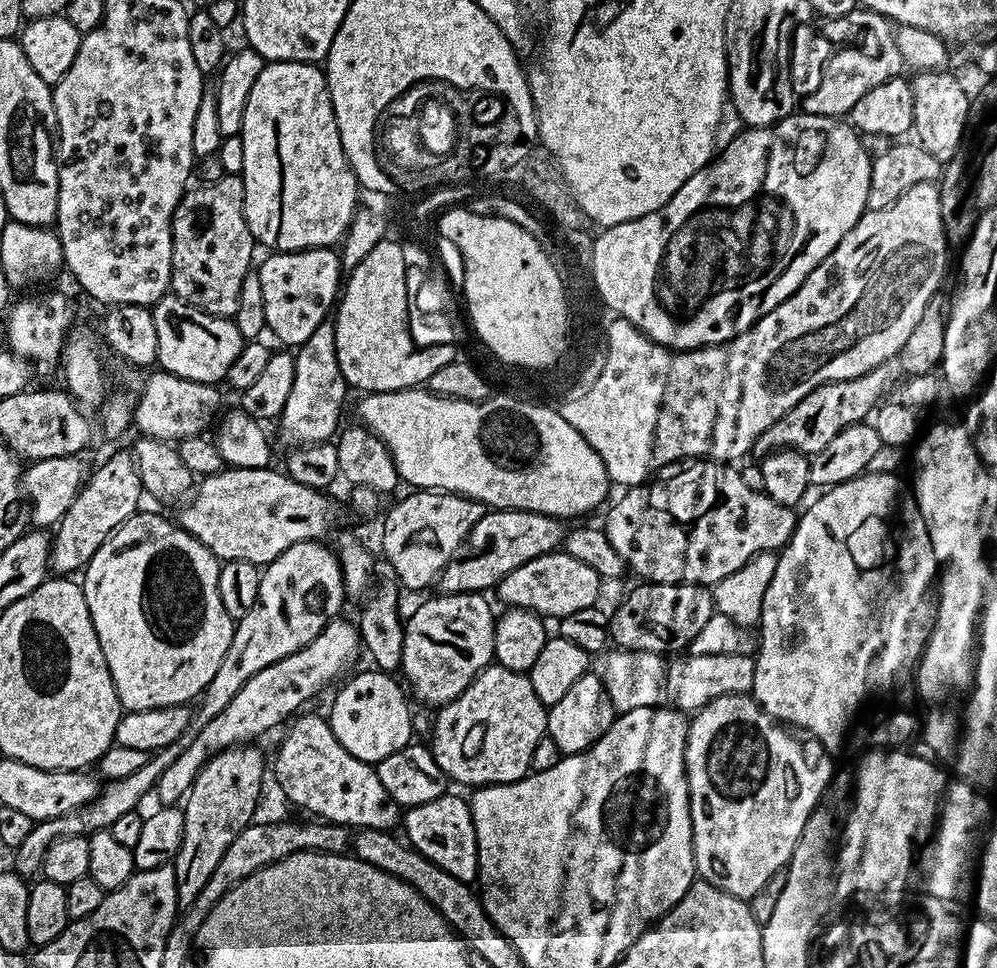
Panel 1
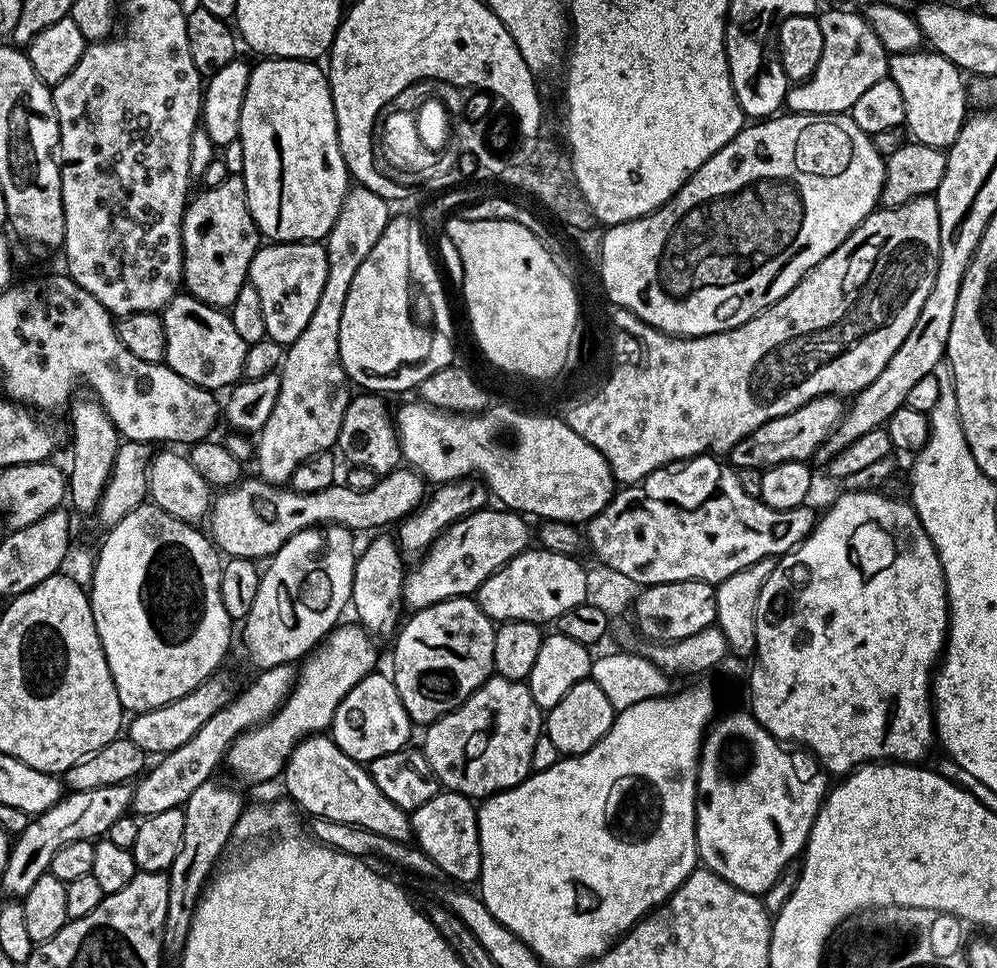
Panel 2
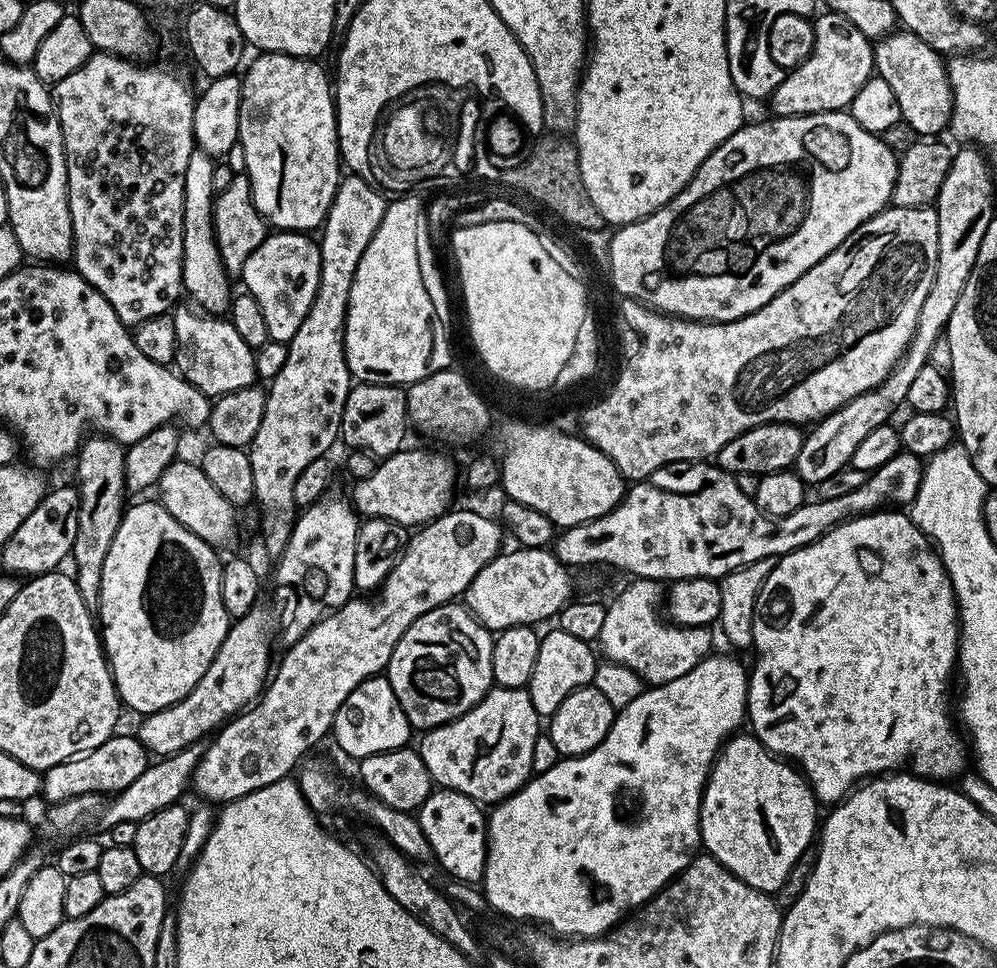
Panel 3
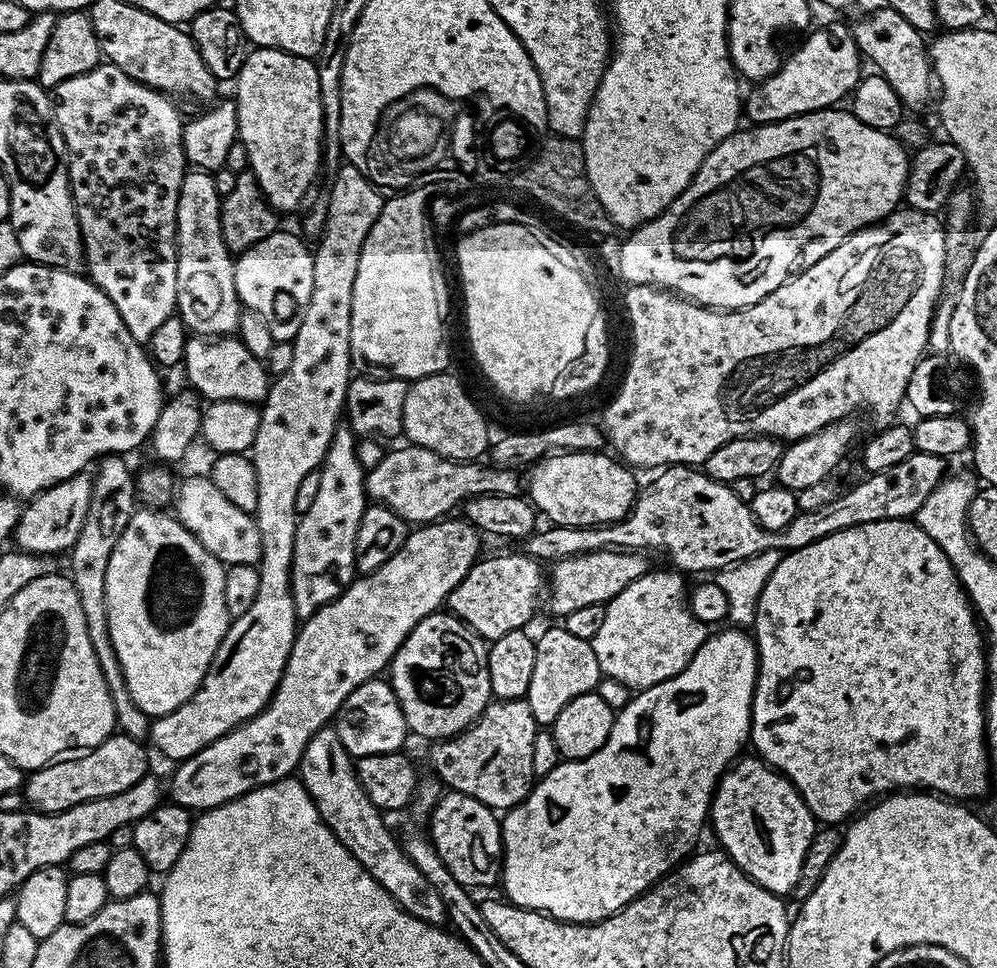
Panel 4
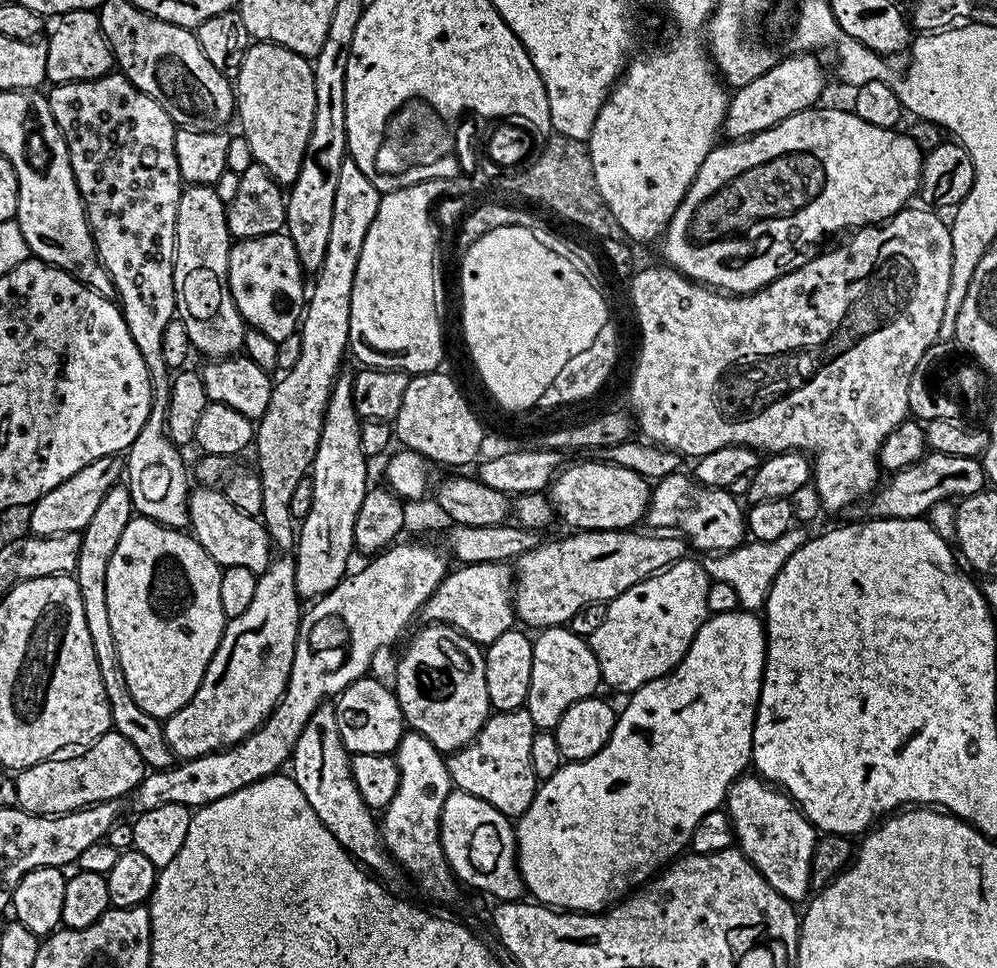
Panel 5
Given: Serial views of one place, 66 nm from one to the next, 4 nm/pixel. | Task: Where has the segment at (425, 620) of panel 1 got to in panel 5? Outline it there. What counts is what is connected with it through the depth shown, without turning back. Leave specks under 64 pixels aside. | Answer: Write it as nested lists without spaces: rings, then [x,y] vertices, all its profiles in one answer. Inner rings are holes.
[[[432,622],[424,627],[428,628],[422,629],[421,632],[409,642],[408,649],[405,650],[404,657],[401,658],[400,665],[396,668],[396,684],[394,683],[396,701],[400,704],[405,725],[407,725],[411,731],[422,734],[440,752],[451,754],[458,751],[459,748],[464,748],[468,744],[471,744],[472,739],[480,733],[482,726],[490,715],[490,705],[488,702],[488,695],[486,694],[486,662],[484,661],[484,648],[479,644],[475,644],[470,637],[459,632],[459,630],[452,627],[451,624]]]

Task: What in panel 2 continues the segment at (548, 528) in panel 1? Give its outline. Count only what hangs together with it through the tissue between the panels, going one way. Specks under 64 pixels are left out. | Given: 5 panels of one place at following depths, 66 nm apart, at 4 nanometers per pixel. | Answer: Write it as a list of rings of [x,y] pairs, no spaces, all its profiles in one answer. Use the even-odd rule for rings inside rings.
[[[487,506],[449,525],[419,557],[416,569],[404,578],[403,603],[409,609],[429,608],[456,596],[471,597],[506,562],[530,547],[530,528],[523,515],[499,507]]]

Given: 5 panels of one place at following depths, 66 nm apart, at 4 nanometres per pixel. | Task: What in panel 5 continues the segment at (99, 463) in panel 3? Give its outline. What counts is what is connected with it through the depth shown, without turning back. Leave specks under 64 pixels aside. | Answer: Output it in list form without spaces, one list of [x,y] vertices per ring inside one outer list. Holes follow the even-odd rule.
[[[127,483],[115,484],[104,495],[94,518],[80,533],[80,549],[74,579],[78,594],[82,594],[82,614],[86,614],[86,630],[90,630],[90,642],[94,642],[94,658],[98,658],[98,670],[102,674],[102,686],[106,689],[106,702],[110,706],[112,728],[143,758],[149,769],[171,768],[174,757],[164,737],[163,723],[157,717],[146,714],[142,706],[134,702],[130,686],[126,686],[126,674],[122,674],[122,662],[118,662],[118,646],[114,646],[114,630],[110,630],[110,610],[106,607],[106,570],[110,570],[110,558],[118,550],[122,530],[134,519],[134,509]]]

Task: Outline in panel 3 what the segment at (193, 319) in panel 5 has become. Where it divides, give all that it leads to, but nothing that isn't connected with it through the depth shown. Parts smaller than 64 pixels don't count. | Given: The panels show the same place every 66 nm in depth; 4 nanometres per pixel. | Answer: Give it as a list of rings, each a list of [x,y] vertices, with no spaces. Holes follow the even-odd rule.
[[[194,148],[186,166],[183,183],[183,289],[201,311],[211,315],[221,315],[230,306],[232,290],[228,286],[228,273],[221,262],[213,230],[213,206],[215,161],[204,151]]]

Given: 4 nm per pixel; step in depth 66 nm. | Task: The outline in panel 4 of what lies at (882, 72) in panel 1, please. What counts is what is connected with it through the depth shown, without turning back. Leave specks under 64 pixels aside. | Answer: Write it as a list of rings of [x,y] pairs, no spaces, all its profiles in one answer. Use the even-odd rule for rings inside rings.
[[[832,24],[829,28],[811,32],[807,33],[809,36],[805,38],[804,45],[789,60],[785,59],[776,73],[759,81],[749,96],[747,93],[742,108],[753,125],[777,124],[791,116],[821,112],[823,108],[839,105],[839,100],[843,96],[845,99],[860,83],[862,57],[849,25]]]

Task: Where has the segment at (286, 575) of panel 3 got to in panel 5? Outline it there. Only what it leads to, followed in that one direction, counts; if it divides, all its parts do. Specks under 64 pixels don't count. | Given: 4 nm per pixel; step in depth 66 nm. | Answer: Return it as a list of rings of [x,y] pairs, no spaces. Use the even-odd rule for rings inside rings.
[[[341,374],[336,378],[336,384],[332,387],[332,393],[328,399],[328,405],[326,406],[326,414],[324,415],[324,421],[322,422],[322,430],[320,431],[320,441],[318,442],[318,450],[314,454],[314,462],[310,469],[310,479],[314,486],[314,502],[310,506],[310,514],[306,514],[306,518],[299,525],[298,539],[294,544],[294,559],[296,561],[296,588],[300,592],[301,597],[306,600],[312,600],[319,598],[331,590],[334,586],[338,586],[338,582],[344,579],[346,573],[349,571],[348,559],[354,555],[353,540],[355,538],[355,520],[356,515],[359,512],[359,507],[362,506],[363,496],[369,490],[370,484],[368,480],[368,464],[362,446],[360,445],[360,427],[361,418],[354,410],[354,398],[352,397],[352,376],[348,374]]]

